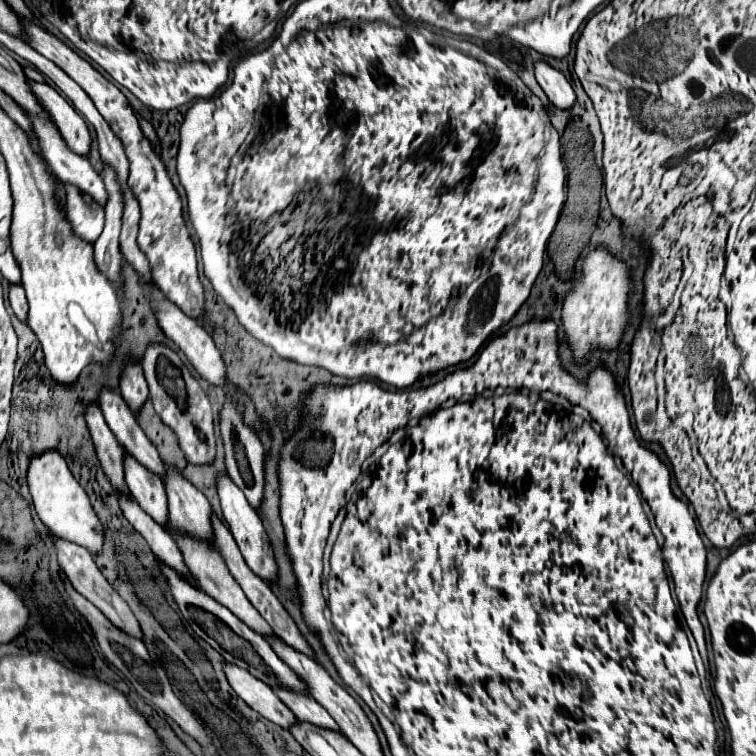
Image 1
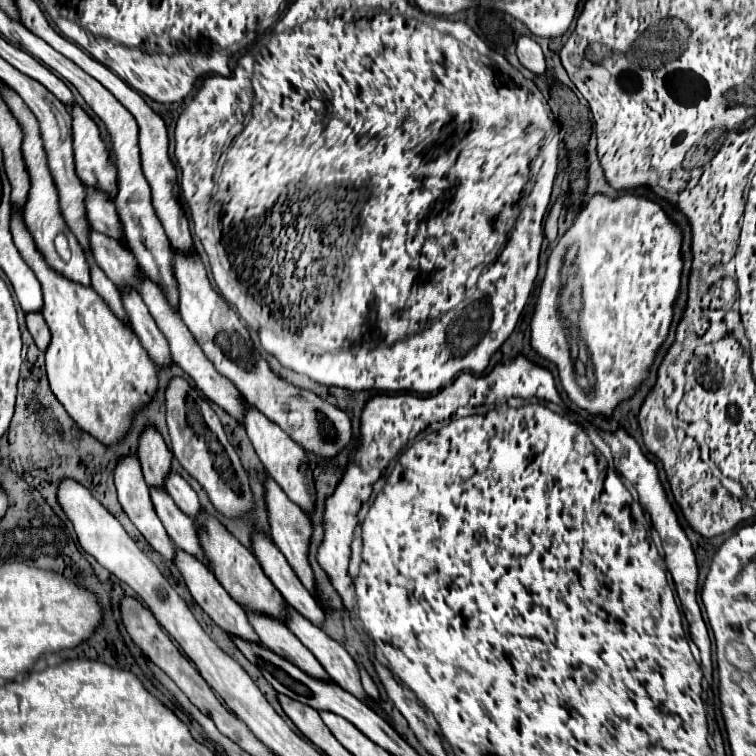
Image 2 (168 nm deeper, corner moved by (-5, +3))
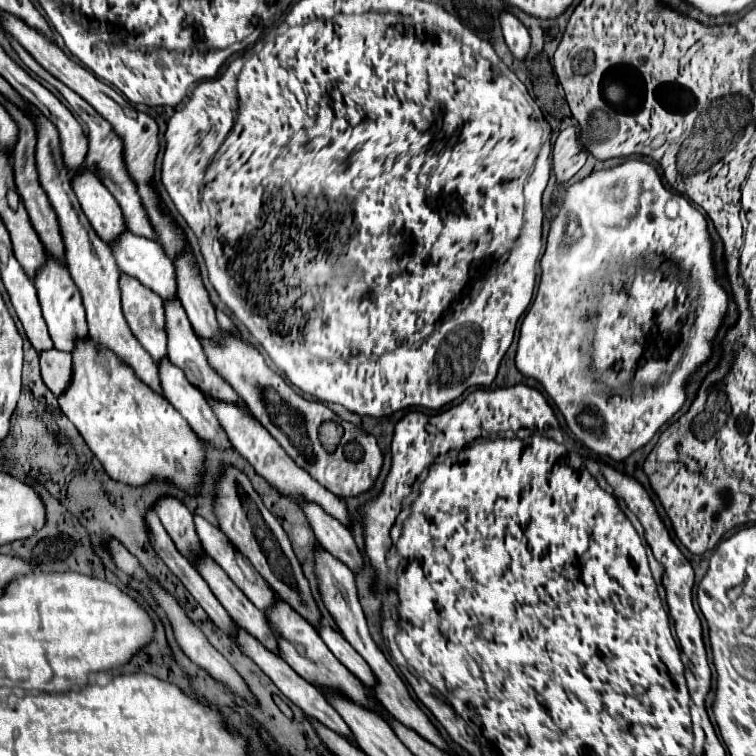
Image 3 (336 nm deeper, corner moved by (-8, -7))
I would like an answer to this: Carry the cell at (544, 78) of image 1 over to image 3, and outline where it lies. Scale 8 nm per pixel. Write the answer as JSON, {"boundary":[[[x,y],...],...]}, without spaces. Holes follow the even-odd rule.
{"boundary":[[[504,10],[504,12],[500,12],[500,28],[502,28],[504,40],[510,48],[510,52],[522,60],[530,48],[530,34],[524,28],[524,24],[514,14]]]}

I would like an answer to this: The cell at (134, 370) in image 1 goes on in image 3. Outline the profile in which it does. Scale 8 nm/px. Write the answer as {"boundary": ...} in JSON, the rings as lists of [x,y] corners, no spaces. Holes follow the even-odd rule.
{"boundary":[[[162,498],[156,504],[156,514],[166,528],[168,536],[176,544],[178,552],[196,566],[198,560],[206,558],[204,548],[200,546],[200,538],[196,534],[196,526],[192,524],[192,514],[188,508],[176,498]]]}

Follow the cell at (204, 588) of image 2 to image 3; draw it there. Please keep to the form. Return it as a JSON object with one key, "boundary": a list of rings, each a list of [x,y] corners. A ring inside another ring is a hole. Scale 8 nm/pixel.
{"boundary":[[[238,628],[236,642],[238,642],[238,648],[240,648],[248,658],[252,658],[252,660],[262,668],[262,672],[274,680],[274,684],[280,688],[280,692],[282,692],[286,698],[290,698],[298,708],[302,708],[308,716],[314,716],[316,720],[324,722],[330,730],[336,730],[338,734],[342,734],[342,736],[354,740],[354,734],[348,730],[348,724],[346,724],[346,722],[340,718],[340,714],[326,702],[326,698],[320,694],[320,690],[314,688],[310,682],[304,682],[304,678],[300,678],[280,656],[268,652],[264,646],[260,646],[260,642],[258,642],[256,638],[252,638],[252,636],[250,636],[246,630],[242,630],[242,628]]]}

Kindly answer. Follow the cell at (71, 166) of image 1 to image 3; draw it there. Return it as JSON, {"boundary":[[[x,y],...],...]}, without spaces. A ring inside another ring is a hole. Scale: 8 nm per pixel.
{"boundary":[[[132,232],[128,234],[122,234],[118,238],[118,242],[112,246],[112,254],[116,258],[116,264],[118,268],[140,280],[144,286],[148,286],[152,292],[156,292],[164,302],[170,302],[170,300],[176,300],[178,298],[178,286],[176,286],[176,266],[174,262],[164,254],[164,250],[160,248],[160,244],[156,244],[154,240],[150,238],[144,238],[144,236],[134,236]]]}

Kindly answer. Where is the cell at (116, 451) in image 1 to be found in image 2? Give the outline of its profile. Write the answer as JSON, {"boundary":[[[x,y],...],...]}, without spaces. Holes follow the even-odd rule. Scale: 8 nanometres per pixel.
{"boundary":[[[127,454],[127,456],[121,456],[117,460],[117,464],[115,464],[115,488],[117,488],[119,502],[125,510],[125,514],[131,518],[131,522],[137,526],[137,530],[145,536],[145,540],[161,556],[165,556],[167,560],[173,560],[173,542],[167,536],[165,528],[161,526],[161,520],[157,518],[157,514],[153,510],[153,504],[151,504],[151,498],[149,498],[149,488],[147,488],[143,476],[141,476],[141,466],[139,466],[139,460],[137,460],[137,454]]]}

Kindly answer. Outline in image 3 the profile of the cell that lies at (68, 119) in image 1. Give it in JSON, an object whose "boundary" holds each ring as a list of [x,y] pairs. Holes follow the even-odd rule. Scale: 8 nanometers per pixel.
{"boundary":[[[82,170],[72,178],[72,190],[76,192],[78,202],[96,234],[108,246],[112,246],[112,242],[116,242],[120,234],[128,230],[116,198],[90,170]]]}

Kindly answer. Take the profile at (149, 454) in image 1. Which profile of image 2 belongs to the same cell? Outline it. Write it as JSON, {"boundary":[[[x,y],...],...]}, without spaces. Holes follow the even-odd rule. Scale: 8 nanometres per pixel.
{"boundary":[[[173,470],[173,476],[169,476],[169,480],[165,480],[165,490],[169,492],[169,496],[175,500],[175,504],[187,514],[187,516],[195,516],[201,510],[199,498],[195,494],[195,490],[187,484],[187,480]]]}

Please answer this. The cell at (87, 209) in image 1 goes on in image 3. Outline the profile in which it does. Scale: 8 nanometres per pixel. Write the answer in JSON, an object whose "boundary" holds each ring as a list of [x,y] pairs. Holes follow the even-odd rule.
{"boundary":[[[126,274],[120,276],[122,288],[122,312],[138,338],[142,348],[152,356],[156,364],[168,358],[168,336],[166,336],[166,316],[164,302],[158,294],[152,294],[146,286],[136,282]]]}

